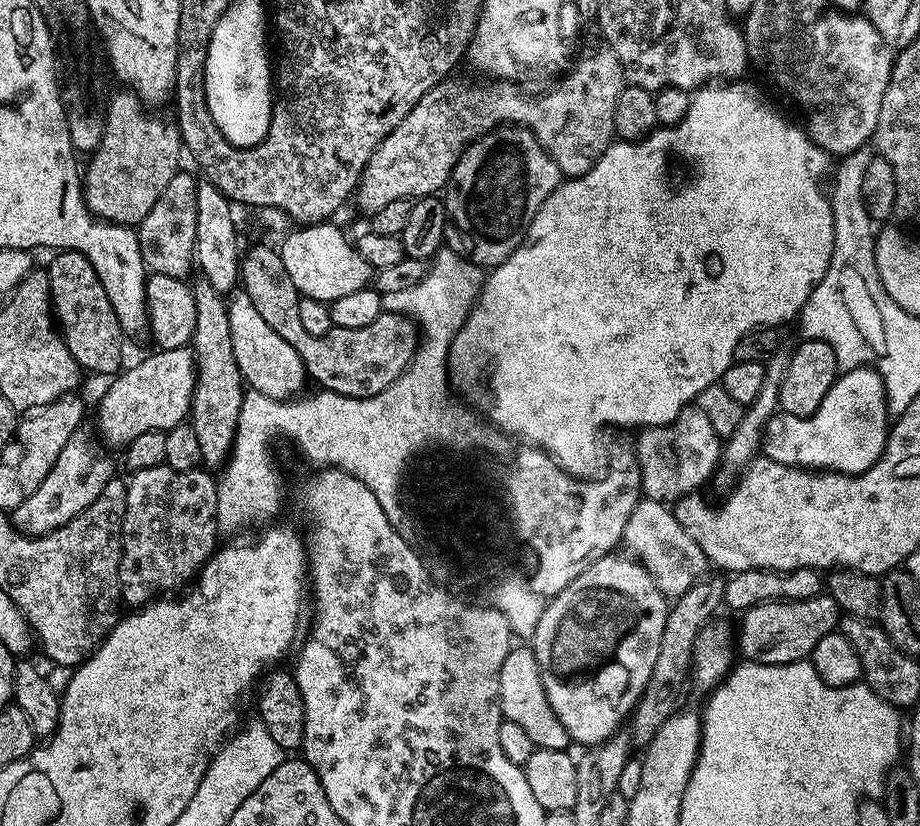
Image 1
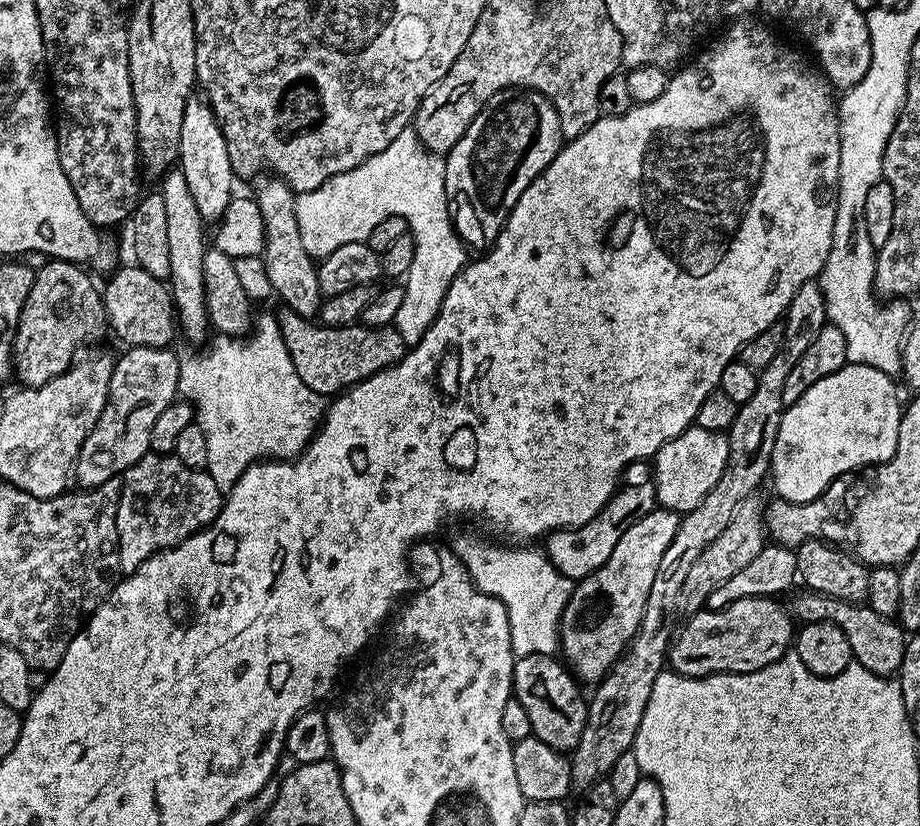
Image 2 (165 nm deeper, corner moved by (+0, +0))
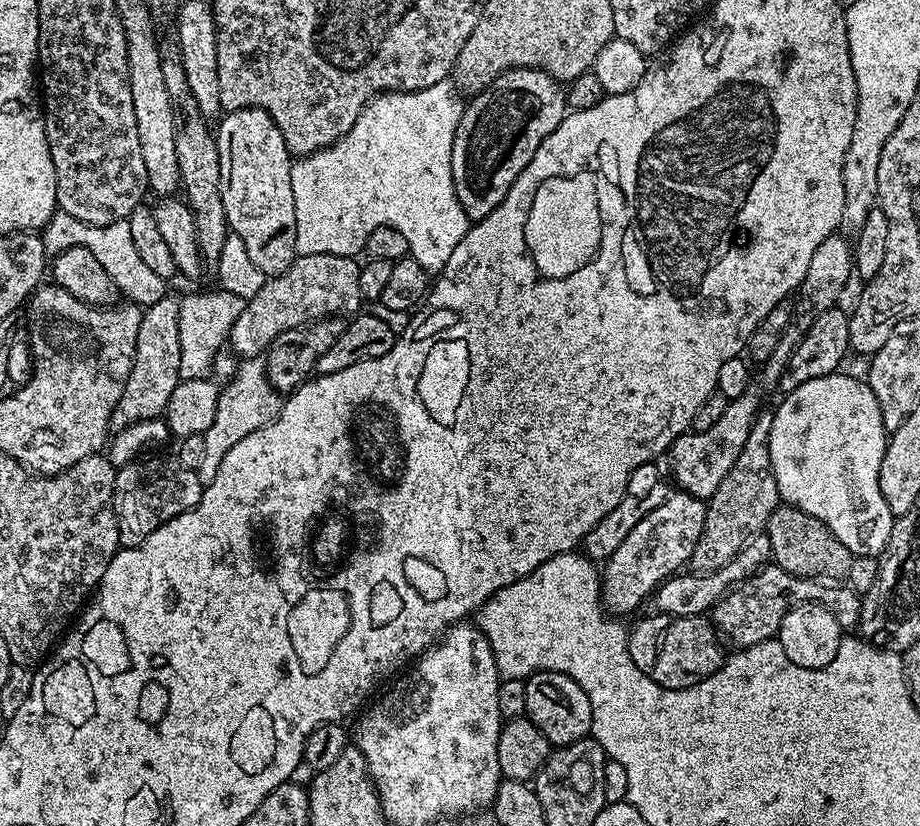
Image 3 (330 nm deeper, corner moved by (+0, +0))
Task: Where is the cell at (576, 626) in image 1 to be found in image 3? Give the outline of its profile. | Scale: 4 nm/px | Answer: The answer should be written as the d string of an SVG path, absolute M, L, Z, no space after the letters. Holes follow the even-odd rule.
M675 491L669 493L667 499L650 512L630 534L626 534L622 546L614 550L614 554L603 565L602 568L602 604L609 613L632 612L644 599L651 597L656 589L668 579L675 575L681 568L680 564L687 565L691 561L694 546L701 537L705 526L705 510L707 503L701 497L695 497L688 493Z

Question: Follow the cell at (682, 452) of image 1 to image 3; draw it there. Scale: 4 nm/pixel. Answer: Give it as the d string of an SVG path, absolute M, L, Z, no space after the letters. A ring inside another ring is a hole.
M749 386L738 398L728 401L726 414L722 419L714 422L710 430L701 432L687 431L672 443L670 457L672 456L672 476L676 479L675 487L679 491L695 497L707 498L722 486L722 478L730 474L734 462L738 462L738 454L742 454L742 446L746 446L746 438L750 438L750 430L758 413L761 411L760 392L756 386Z

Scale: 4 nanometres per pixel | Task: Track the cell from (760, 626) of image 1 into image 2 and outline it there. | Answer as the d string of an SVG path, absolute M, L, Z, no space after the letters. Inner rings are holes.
M770 596L758 598L738 598L730 606L717 612L701 610L691 613L684 625L679 625L668 646L667 663L671 671L679 676L714 676L718 672L753 672L770 666L780 660L794 644L794 617L787 607L780 605L779 599Z

